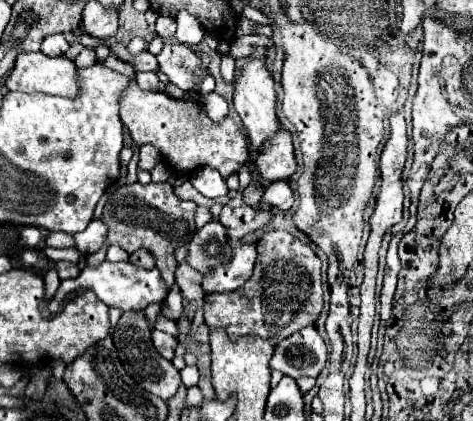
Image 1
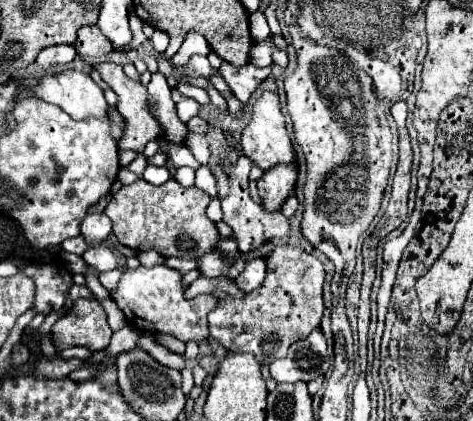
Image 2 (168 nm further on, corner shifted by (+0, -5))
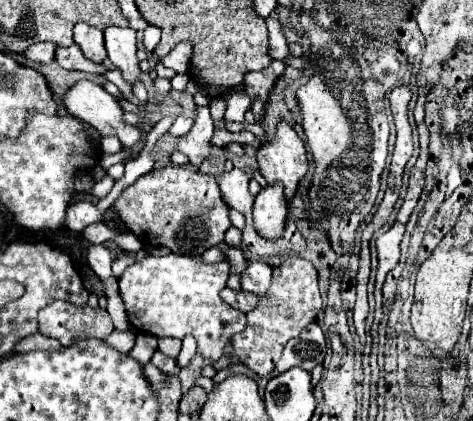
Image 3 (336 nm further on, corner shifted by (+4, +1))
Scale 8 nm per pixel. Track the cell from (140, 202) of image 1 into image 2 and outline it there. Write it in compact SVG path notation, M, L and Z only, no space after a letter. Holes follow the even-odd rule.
M138 178L130 186L122 186L106 206L106 214L114 224L114 234L120 244L130 246L132 250L156 250L158 254L194 258L200 260L204 254L216 250L218 230L216 224L206 216L206 206L210 196L196 188L184 188L174 178L160 186L152 186L146 180Z

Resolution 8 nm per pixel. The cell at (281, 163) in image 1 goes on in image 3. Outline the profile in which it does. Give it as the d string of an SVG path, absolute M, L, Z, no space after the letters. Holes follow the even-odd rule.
M268 184L254 200L254 226L266 238L282 236L288 216L288 202L284 200L282 184Z

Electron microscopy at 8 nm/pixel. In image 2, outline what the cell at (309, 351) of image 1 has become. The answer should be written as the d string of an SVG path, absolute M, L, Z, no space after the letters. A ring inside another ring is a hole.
M314 330L308 338L290 346L288 356L270 364L270 374L276 382L310 382L326 374L330 366L326 338L322 330Z

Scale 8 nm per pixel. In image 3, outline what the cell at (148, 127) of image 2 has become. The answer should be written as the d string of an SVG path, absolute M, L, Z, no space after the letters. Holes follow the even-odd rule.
M72 44L68 48L56 48L56 62L66 68L66 70L82 70L82 72L90 72L90 74L104 74L110 70L110 64L102 62L90 62L82 50L78 48L78 44Z

